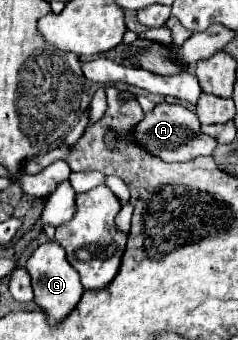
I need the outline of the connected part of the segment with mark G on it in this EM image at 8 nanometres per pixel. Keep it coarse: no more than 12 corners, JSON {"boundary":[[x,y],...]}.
{"boundary":[[41,244],[25,264],[51,324],[83,296],[63,246]]}

